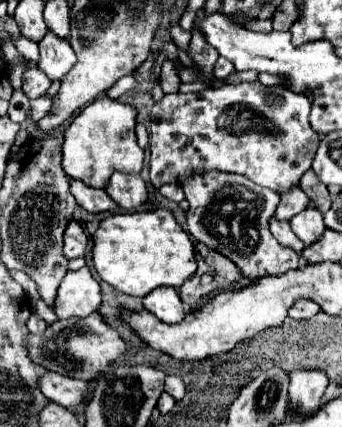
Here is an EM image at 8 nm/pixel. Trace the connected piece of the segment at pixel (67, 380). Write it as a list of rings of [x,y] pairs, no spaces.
[[[47,371],[39,379],[39,389],[49,401],[63,405],[63,407],[75,407],[81,401],[85,401],[87,383],[81,379],[73,379],[73,377],[65,377],[65,375]]]

